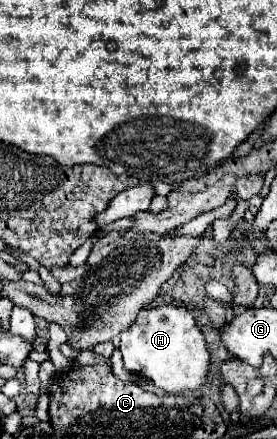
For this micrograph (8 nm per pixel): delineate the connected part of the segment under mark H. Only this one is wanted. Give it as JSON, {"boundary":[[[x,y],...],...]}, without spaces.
{"boundary":[[[147,307],[137,315],[135,323],[119,337],[119,351],[123,353],[125,369],[151,379],[165,393],[195,391],[207,383],[211,353],[207,349],[205,335],[201,333],[193,315],[185,307]]]}

